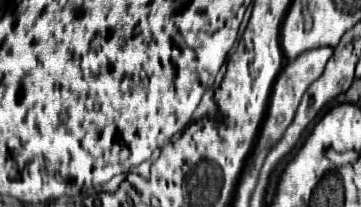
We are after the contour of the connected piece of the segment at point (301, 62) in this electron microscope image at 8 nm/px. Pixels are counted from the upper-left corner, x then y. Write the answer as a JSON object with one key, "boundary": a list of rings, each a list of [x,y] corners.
{"boundary":[[[322,46],[322,48],[314,48],[314,50],[306,50],[304,54],[300,54],[294,62],[290,62],[280,74],[278,74],[278,80],[274,82],[274,88],[272,88],[272,96],[270,96],[268,110],[266,110],[266,116],[264,116],[264,122],[260,126],[260,132],[258,132],[258,168],[262,164],[262,160],[266,158],[266,154],[270,152],[270,148],[282,138],[284,130],[291,124],[294,114],[296,114],[296,108],[304,96],[304,92],[308,90],[308,86],[320,78],[320,74],[324,72],[324,66],[326,62],[330,60],[334,48],[330,46]]]}

